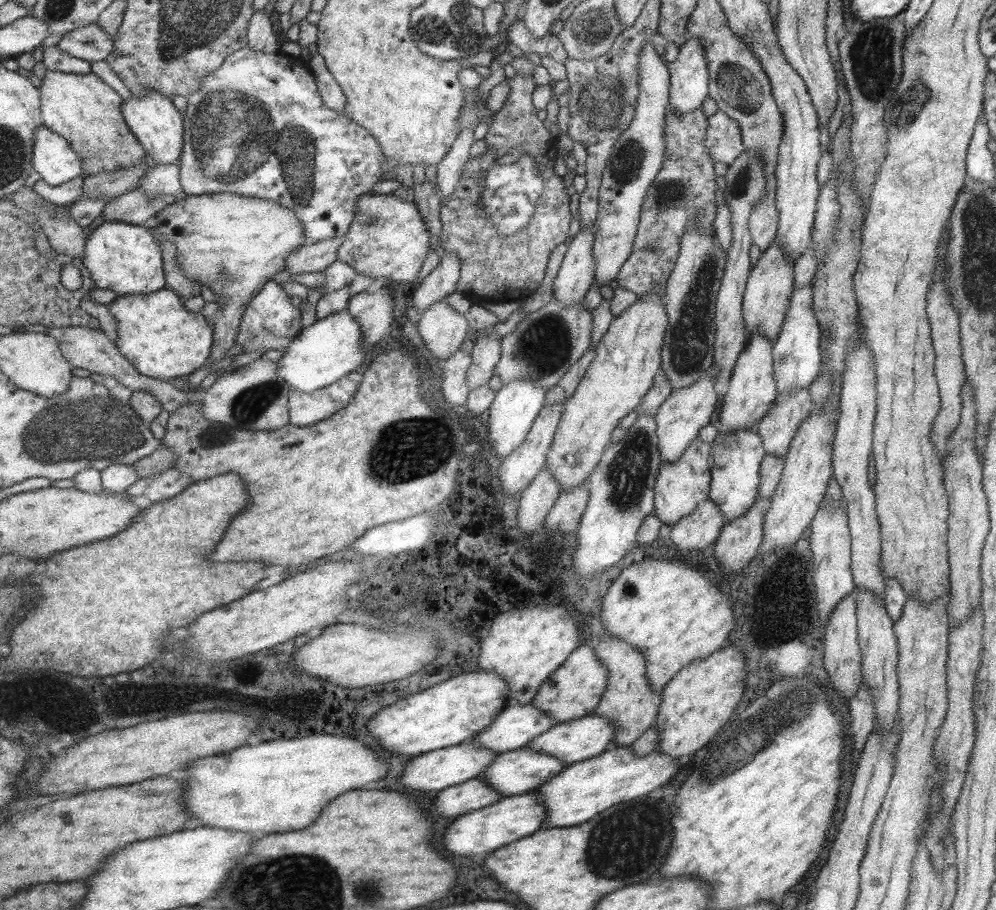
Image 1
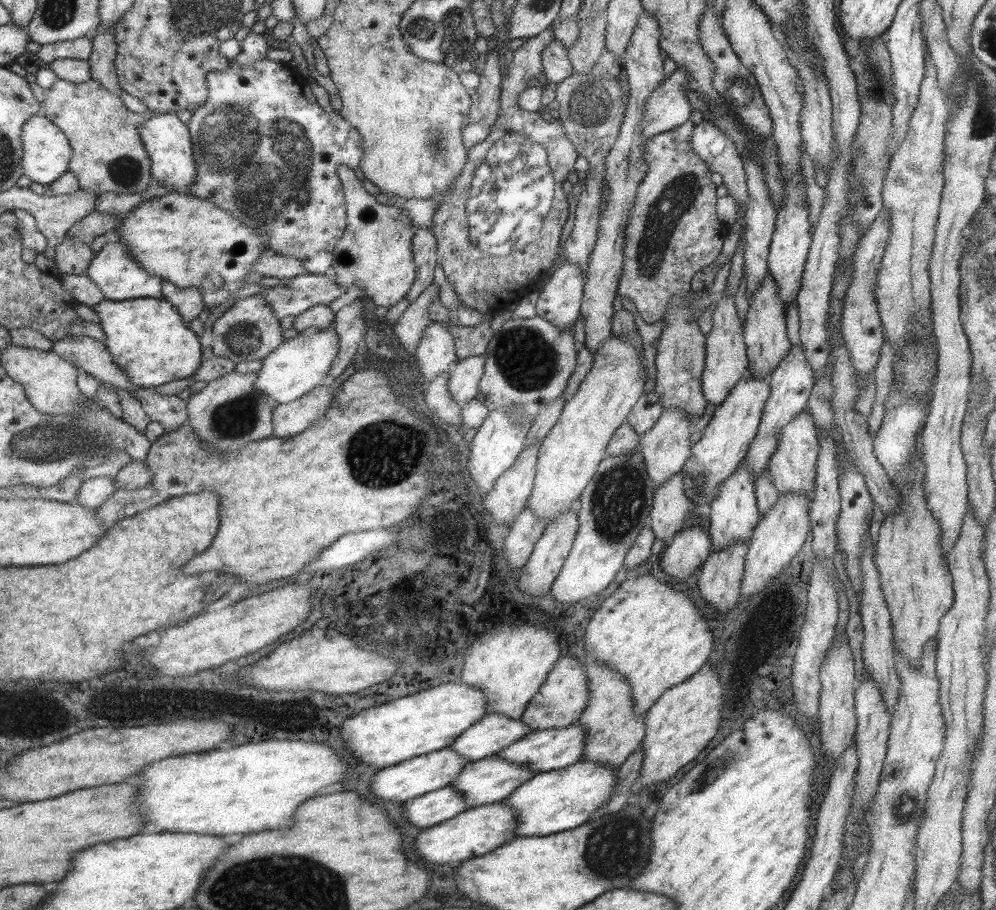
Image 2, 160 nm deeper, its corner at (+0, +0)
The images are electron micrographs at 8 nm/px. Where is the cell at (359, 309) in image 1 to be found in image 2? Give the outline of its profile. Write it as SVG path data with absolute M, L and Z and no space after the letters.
M355 299L349 305L343 306L336 314L333 327L340 338L340 345L332 370L328 374L331 380L343 374L343 369L351 360L357 346L361 344L365 332L361 307L361 302Z

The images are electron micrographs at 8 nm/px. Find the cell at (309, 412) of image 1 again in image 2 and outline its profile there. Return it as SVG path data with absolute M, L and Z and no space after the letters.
M327 384L317 386L309 394L298 398L287 405L277 405L274 408L274 436L292 439L304 433L313 423L321 418L329 407L333 406L333 399L337 396L337 389L331 394Z

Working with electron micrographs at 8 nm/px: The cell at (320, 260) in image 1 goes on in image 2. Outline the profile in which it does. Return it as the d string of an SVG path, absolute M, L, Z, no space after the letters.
M267 250L253 263L253 266L253 272L259 272L264 277L278 279L292 279L297 275L307 273L306 268L298 258L276 254L273 250Z

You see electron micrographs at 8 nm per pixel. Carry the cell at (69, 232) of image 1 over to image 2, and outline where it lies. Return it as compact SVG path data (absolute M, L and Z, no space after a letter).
M66 239L55 250L55 262L61 275L71 274L83 276L95 258L95 252L89 244Z

